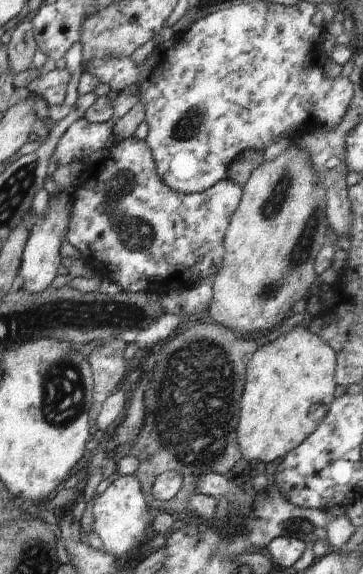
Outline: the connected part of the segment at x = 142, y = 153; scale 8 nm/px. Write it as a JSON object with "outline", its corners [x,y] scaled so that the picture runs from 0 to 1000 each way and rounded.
{"outline":[[[237,207],[204,213],[171,237],[149,267],[154,289],[187,289],[220,275],[248,275],[264,289],[264,321],[259,331],[218,328],[207,345],[207,362],[196,376],[196,392],[185,404],[185,416],[229,443],[229,453],[303,463],[314,460],[314,470],[325,467],[314,483],[325,503],[350,510],[383,510],[408,507],[419,491],[468,488],[474,481],[512,474],[534,467],[534,481],[551,481],[556,488],[581,483],[587,488],[614,456],[617,404],[631,395],[628,380],[645,376],[650,362],[669,341],[667,326],[639,312],[623,308],[595,317],[567,331],[548,336],[512,338],[474,331],[452,317],[430,293],[430,280],[419,260],[402,246],[372,237],[339,246],[309,246],[322,211],[237,214]]]}

